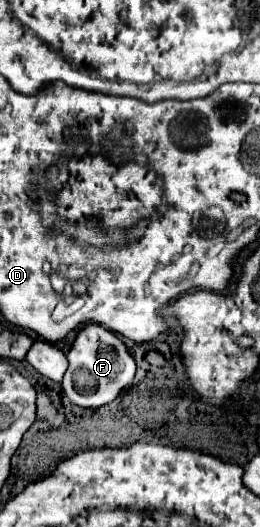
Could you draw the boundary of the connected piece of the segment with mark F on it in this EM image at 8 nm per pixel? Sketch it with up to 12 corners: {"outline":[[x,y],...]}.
{"outline":[[84,325],[66,359],[62,389],[102,407],[136,373],[128,347],[102,325]]}

